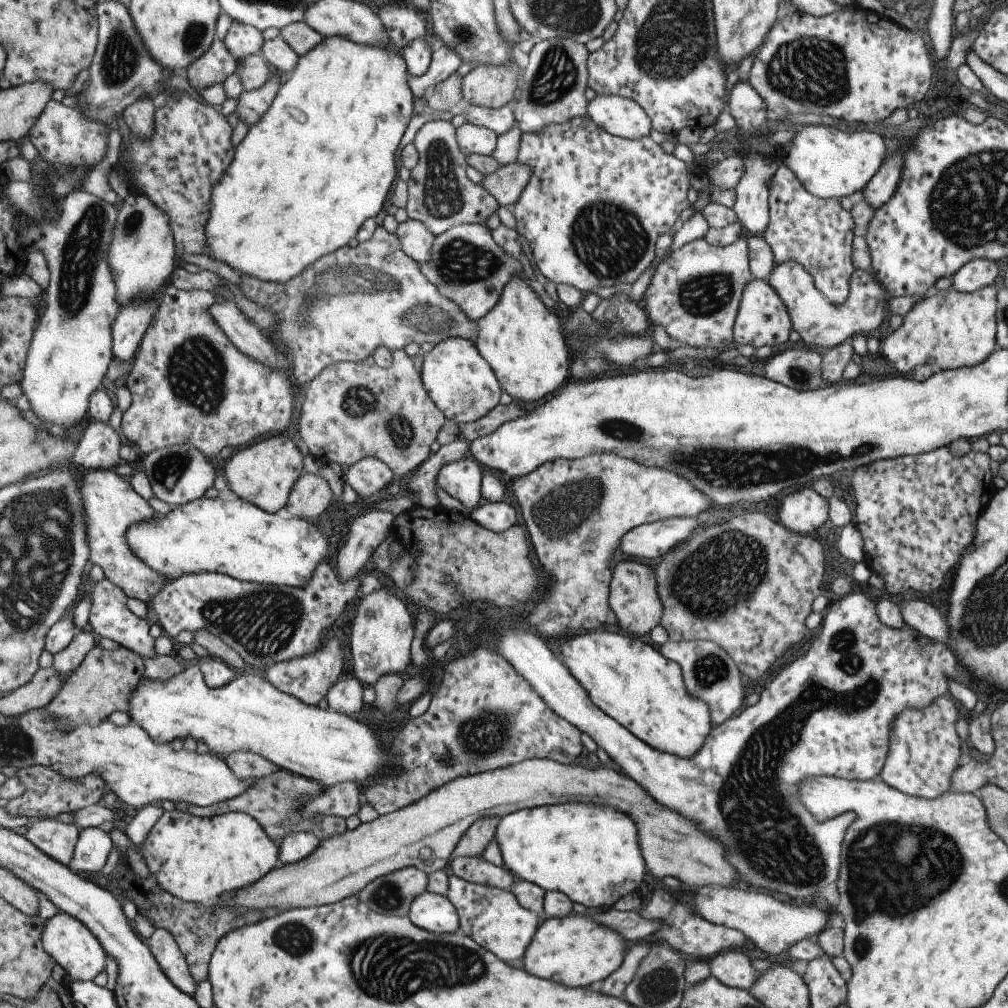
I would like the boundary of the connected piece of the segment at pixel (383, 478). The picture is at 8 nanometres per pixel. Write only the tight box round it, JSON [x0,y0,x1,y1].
[343,457,393,498]

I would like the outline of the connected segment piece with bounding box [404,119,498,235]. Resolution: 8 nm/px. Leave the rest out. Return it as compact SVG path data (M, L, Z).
M427 120L417 130L414 135L412 145L418 152L418 159L415 166L409 170L407 185L407 201L404 206L407 218L419 221L432 235L438 235L448 228L462 224L479 223L485 225L484 220L498 207L496 200L477 183L469 181L465 176L465 167L462 152L458 149L455 129L449 121L445 120Z

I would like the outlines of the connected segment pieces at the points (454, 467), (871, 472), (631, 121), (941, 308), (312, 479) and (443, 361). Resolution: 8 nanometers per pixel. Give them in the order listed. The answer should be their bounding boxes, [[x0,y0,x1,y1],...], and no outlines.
[[436,455,481,511],[849,446,996,594],[586,95,652,140],[883,285,997,374],[286,474,333,520],[420,337,501,425]]

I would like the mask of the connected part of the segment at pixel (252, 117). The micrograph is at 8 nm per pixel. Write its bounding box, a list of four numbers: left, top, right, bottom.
[234,73,283,130]

